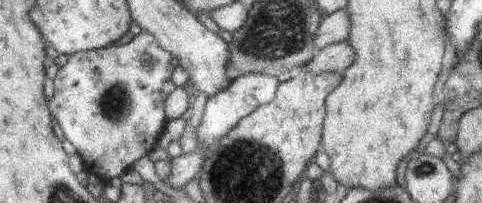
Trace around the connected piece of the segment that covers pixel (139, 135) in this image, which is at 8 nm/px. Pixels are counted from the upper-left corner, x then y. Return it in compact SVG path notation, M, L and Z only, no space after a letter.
M141 32L135 35L133 39L124 45L122 43L110 43L103 48L94 48L92 51L76 52L69 56L68 61L60 68L56 79L54 79L54 97L52 101L52 113L56 113L56 121L64 133L64 137L76 147L77 153L82 157L83 165L88 173L97 175L105 183L116 181L116 177L124 177L124 173L128 173L129 169L134 169L134 163L140 161L142 157L148 157L149 153L156 153L156 145L160 145L160 137L164 137L164 129L168 129L169 119L166 117L166 98L178 89L180 85L176 85L176 66L177 57L165 50L160 41L158 41L151 33Z

